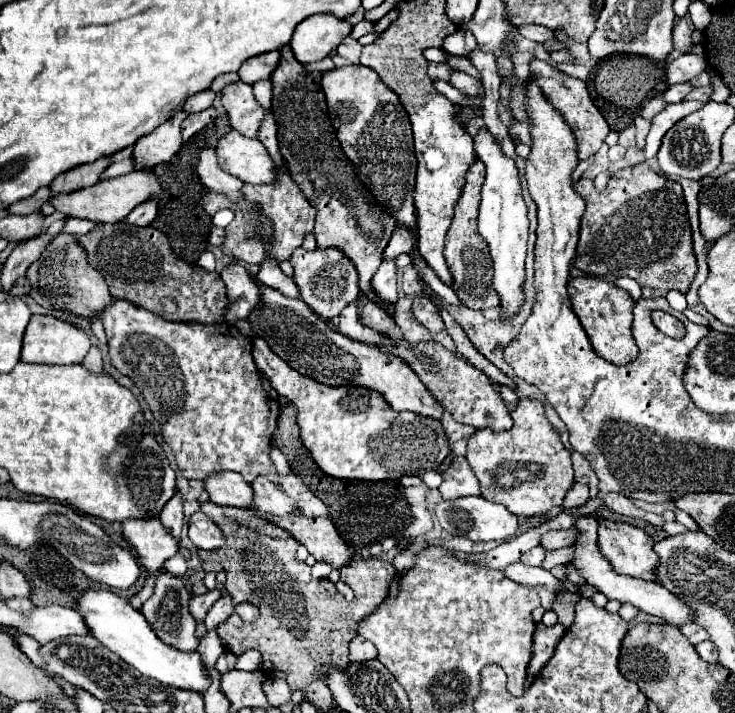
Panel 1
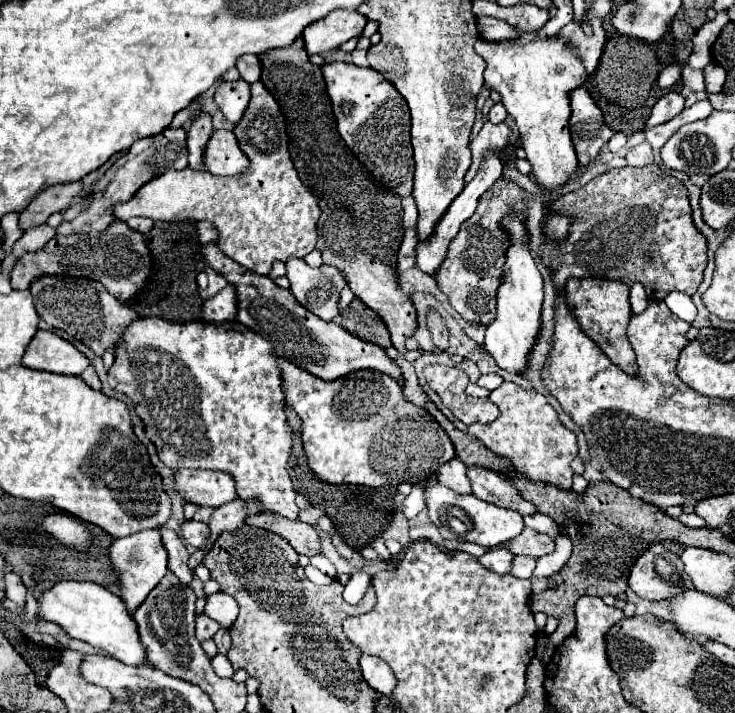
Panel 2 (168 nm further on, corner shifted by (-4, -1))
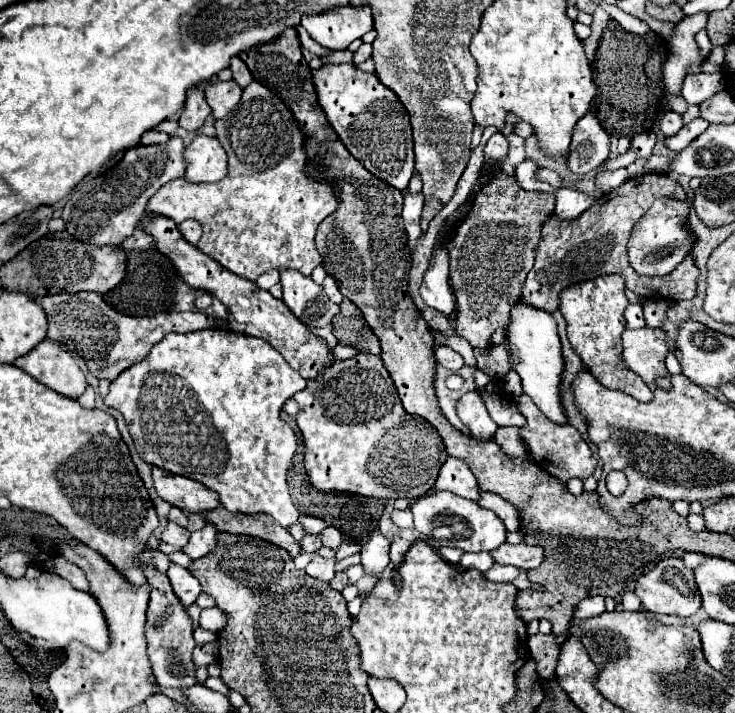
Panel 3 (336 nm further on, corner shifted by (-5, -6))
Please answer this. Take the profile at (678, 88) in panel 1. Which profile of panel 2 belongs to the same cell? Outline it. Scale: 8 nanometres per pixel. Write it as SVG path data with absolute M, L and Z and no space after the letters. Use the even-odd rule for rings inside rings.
M669 91L669 93L665 93L665 95L655 103L653 113L651 113L647 125L649 125L649 127L661 125L661 123L665 123L665 119L673 119L673 117L679 115L683 109L685 109L685 97L683 97L681 93L677 93L677 91Z

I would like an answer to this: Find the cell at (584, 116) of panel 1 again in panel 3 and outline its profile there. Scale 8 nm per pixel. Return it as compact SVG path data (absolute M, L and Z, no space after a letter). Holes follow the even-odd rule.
M592 114L580 118L574 128L568 152L570 172L578 176L592 174L600 164L606 162L608 152L610 152L610 136L600 126L600 122Z

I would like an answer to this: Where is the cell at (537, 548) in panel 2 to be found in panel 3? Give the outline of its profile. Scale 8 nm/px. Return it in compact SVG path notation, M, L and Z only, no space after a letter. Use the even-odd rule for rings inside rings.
M500 544L494 552L490 552L494 562L498 564L510 564L520 570L532 570L542 564L544 552L538 546L528 546L528 544Z

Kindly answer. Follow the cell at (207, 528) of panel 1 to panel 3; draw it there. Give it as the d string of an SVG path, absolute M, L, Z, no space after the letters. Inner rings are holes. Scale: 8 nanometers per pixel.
M172 522L166 524L166 528L162 532L162 540L170 546L176 546L176 548L182 548L188 542L188 538L190 538L190 532L178 524L172 524Z

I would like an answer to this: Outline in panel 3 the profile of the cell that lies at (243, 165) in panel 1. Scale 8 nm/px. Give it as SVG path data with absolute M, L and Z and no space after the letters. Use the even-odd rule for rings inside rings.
M196 136L184 148L188 182L216 182L226 176L226 152L216 138Z

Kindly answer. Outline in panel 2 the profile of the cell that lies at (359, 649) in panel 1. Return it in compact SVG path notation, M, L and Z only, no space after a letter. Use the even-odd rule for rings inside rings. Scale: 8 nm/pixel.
M361 655L359 659L359 667L363 671L363 677L365 681L379 693L385 693L385 695L391 695L391 691L395 689L397 685L397 679L391 671L391 667L377 655Z

